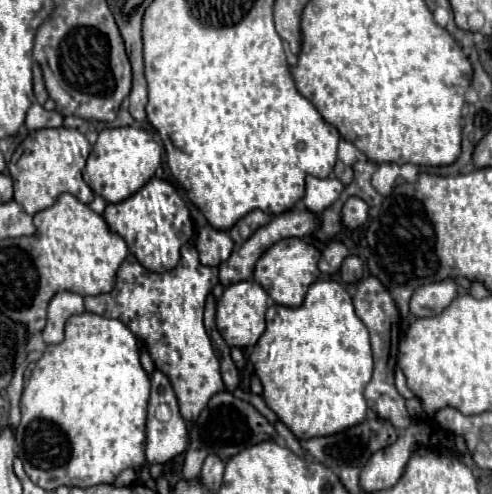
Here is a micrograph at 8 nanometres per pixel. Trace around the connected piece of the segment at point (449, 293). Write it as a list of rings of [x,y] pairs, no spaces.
[[[445,279],[441,283],[429,283],[419,287],[411,297],[411,313],[415,317],[433,317],[439,315],[457,295],[457,285],[453,279]]]

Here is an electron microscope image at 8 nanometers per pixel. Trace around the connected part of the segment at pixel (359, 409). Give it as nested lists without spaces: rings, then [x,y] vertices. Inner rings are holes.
[[[319,279],[309,287],[301,307],[271,305],[267,329],[249,359],[263,385],[265,403],[297,439],[333,435],[365,419],[363,389],[373,373],[371,343],[343,283]]]

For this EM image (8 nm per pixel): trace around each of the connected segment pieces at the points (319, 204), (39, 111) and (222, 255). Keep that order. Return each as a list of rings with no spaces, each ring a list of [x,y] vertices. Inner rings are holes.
[[[307,177],[307,185],[305,185],[305,197],[301,199],[303,205],[313,211],[313,213],[321,213],[325,211],[343,191],[343,183],[335,177]]]
[[[39,103],[31,105],[31,109],[27,111],[27,119],[25,125],[29,129],[45,129],[45,127],[61,127],[63,125],[63,115],[57,111],[47,111],[43,109]]]
[[[203,225],[199,227],[195,247],[199,251],[199,259],[203,265],[217,267],[231,255],[233,239],[229,237],[227,231],[219,231],[211,225]]]

